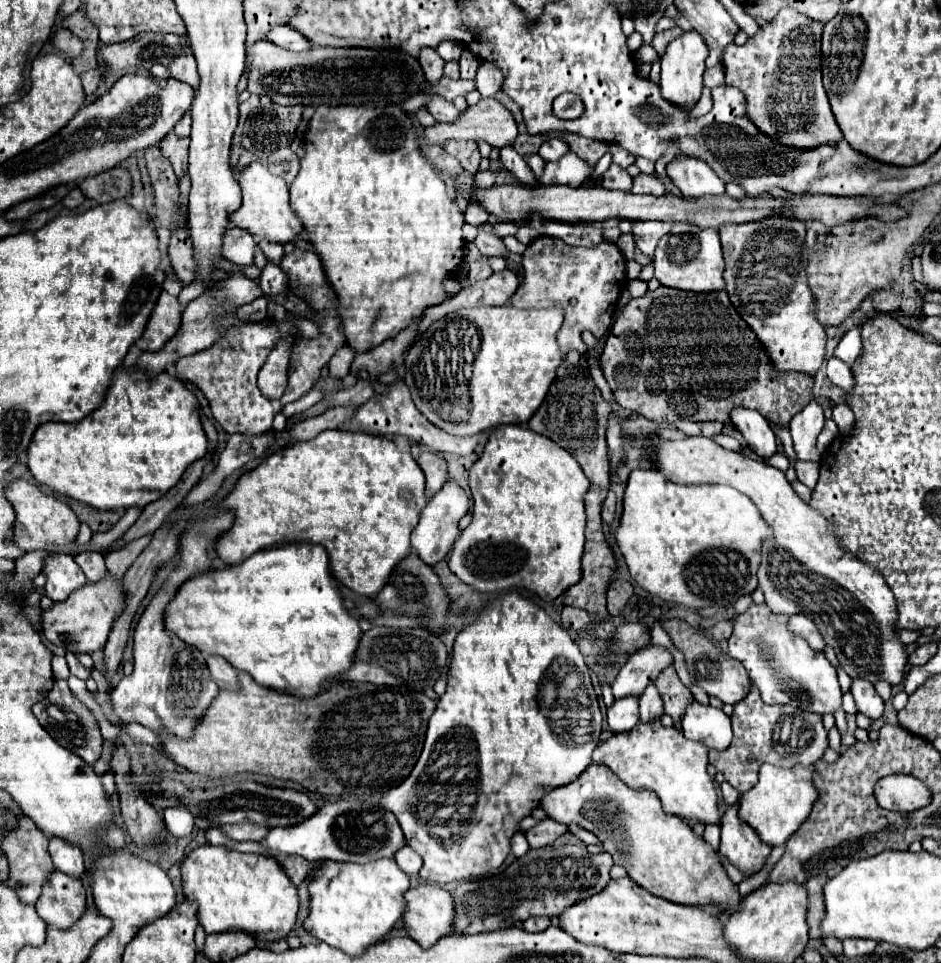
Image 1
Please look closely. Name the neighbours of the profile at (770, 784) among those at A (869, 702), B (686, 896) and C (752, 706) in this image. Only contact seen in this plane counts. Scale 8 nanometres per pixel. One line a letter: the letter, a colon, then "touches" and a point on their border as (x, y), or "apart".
A: apart
B: apart
C: touches (776, 766)

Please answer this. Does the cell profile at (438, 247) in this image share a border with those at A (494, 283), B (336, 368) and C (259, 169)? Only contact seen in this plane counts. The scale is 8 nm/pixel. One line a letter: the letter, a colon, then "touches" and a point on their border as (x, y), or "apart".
A: touches (432, 305)
B: touches (352, 348)
C: touches (294, 212)

